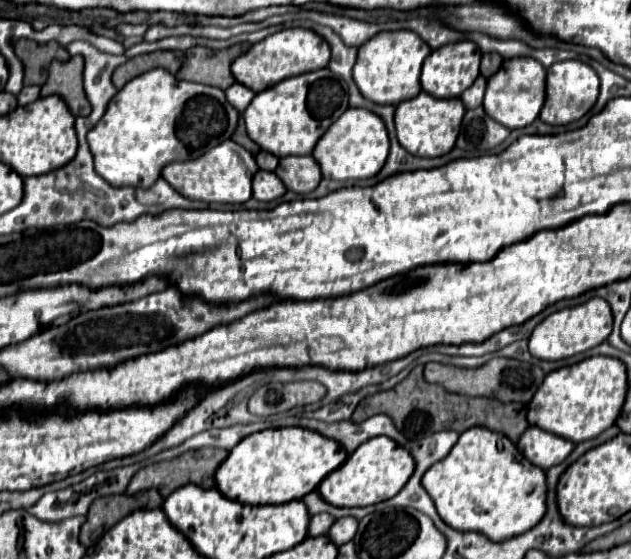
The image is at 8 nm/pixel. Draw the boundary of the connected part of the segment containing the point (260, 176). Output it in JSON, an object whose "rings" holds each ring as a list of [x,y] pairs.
{"rings":[[[257,171],[253,177],[253,197],[259,201],[275,201],[285,195],[285,185],[275,173],[269,171]]]}

